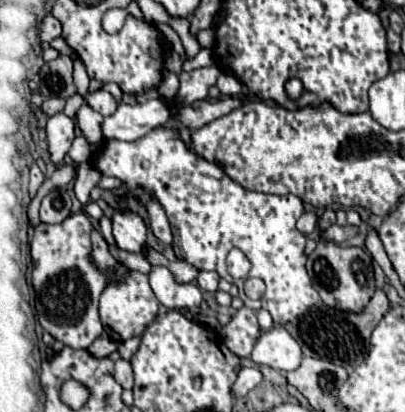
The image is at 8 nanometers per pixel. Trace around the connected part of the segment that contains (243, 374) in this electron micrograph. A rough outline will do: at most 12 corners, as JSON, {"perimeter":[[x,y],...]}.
{"perimeter":[[240,368],[234,394],[246,396],[260,382],[258,368]]}

